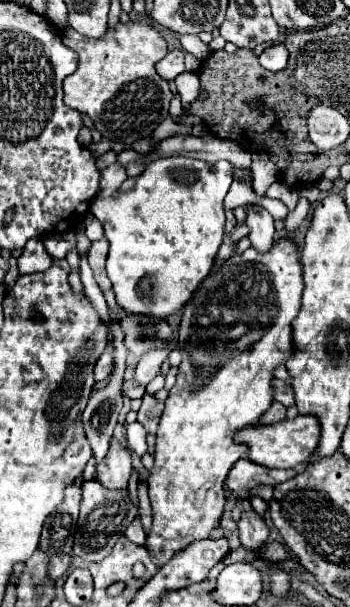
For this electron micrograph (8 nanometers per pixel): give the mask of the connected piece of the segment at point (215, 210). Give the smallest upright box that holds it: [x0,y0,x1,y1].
[92,157,234,319]

